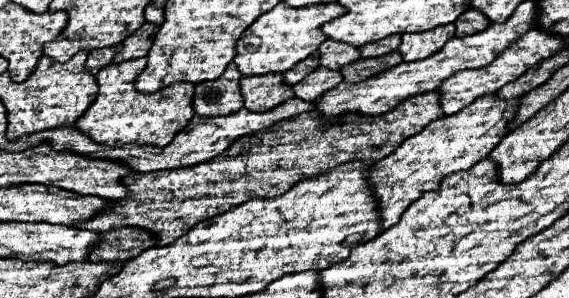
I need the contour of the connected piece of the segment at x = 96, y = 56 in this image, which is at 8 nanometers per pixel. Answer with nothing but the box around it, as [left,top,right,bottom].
[85,44,121,74]

